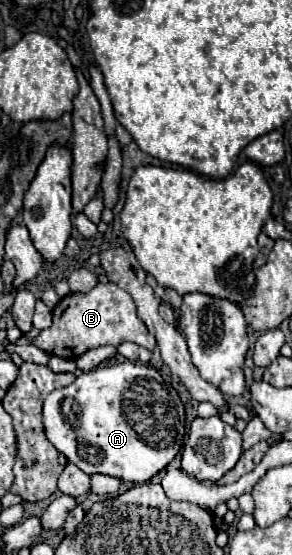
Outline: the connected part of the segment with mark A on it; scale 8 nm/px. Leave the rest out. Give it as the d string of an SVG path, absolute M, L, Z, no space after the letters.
M123 360L83 372L73 384L53 390L43 406L43 424L49 442L65 454L67 462L79 466L85 474L107 474L123 482L141 484L161 472L181 450L185 436L185 408L179 394L155 368Z

